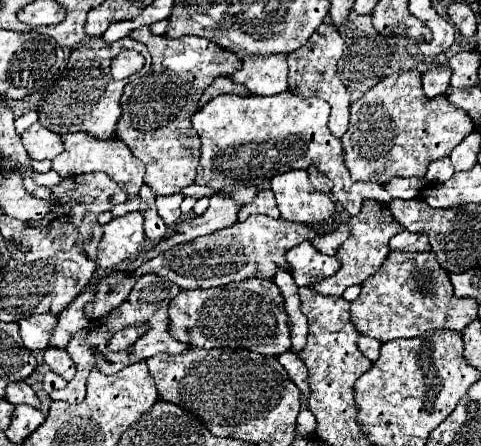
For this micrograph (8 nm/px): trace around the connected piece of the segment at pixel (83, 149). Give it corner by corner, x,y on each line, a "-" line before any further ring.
84,131
66,133
66,135
62,135
62,141
64,141
64,153
60,153
58,157
52,159
52,169
60,177
102,171
108,177
112,177
124,189
124,193
128,193
128,201
132,201
138,195
140,185
144,181
144,163
140,159
132,157
132,153
130,153
128,145
124,145
124,141
120,141
116,137
110,137
108,141
98,141
96,137
92,137

